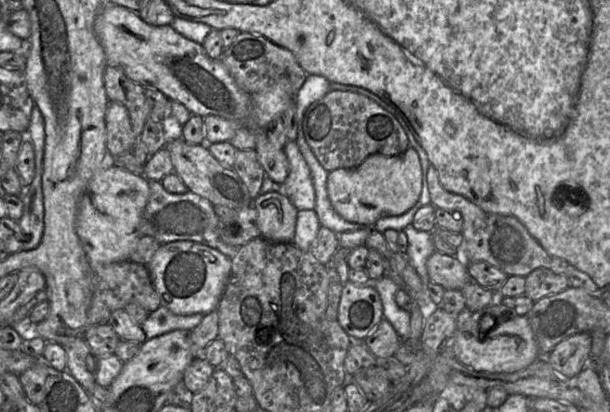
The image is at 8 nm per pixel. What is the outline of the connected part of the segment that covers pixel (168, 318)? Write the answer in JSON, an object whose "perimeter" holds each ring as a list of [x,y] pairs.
{"perimeter":[[[160,305],[155,311],[149,313],[141,325],[147,339],[161,336],[173,330],[191,331],[203,319],[204,314],[178,315],[167,307]]]}

